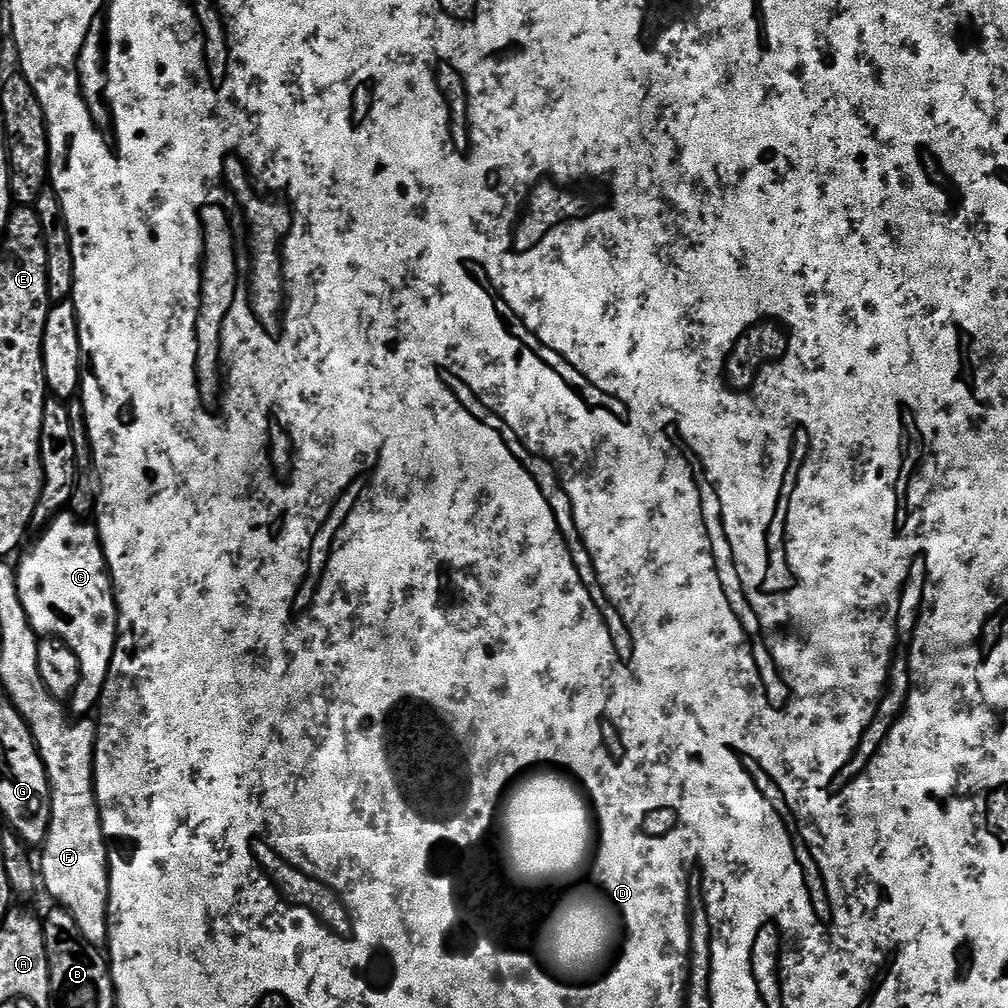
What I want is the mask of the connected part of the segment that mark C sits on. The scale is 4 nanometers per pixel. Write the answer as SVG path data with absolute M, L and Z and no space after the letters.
M65 510L59 516L53 518L51 522L43 529L44 532L36 540L36 545L25 551L19 557L20 564L15 565L16 581L18 582L18 598L22 602L22 606L26 610L26 614L30 618L30 626L37 630L43 630L45 633L57 636L60 640L64 640L69 646L70 650L74 650L74 654L78 654L78 666L82 666L82 678L78 682L78 686L74 690L74 694L70 698L70 712L73 717L84 718L89 715L88 712L97 707L100 702L100 695L106 686L106 674L110 670L110 658L114 654L114 646L116 645L116 594L112 591L112 578L108 574L108 563L104 557L104 547L100 545L100 534L96 530L95 523L89 522L87 519L81 518L71 511Z

